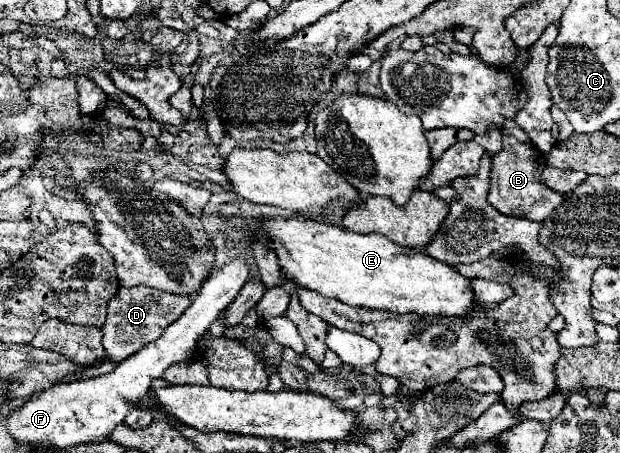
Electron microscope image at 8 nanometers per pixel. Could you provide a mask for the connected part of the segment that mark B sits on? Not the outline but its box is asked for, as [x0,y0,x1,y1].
[487,135,567,221]

